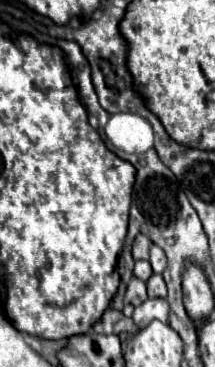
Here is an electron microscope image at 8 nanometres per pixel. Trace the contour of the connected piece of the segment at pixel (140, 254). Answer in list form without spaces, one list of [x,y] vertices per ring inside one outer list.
[[[138,234],[132,246],[132,256],[134,260],[148,260],[148,250],[152,246],[152,240],[146,234]]]

